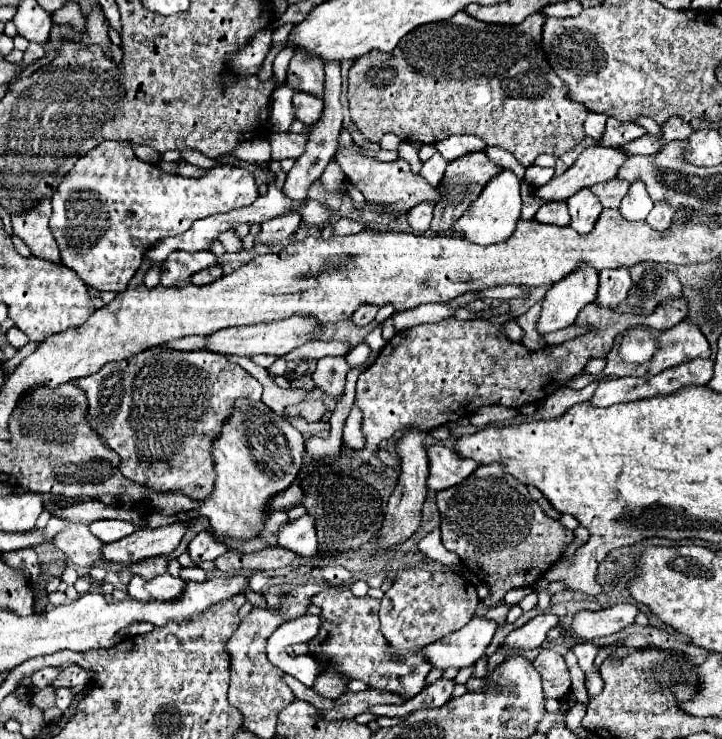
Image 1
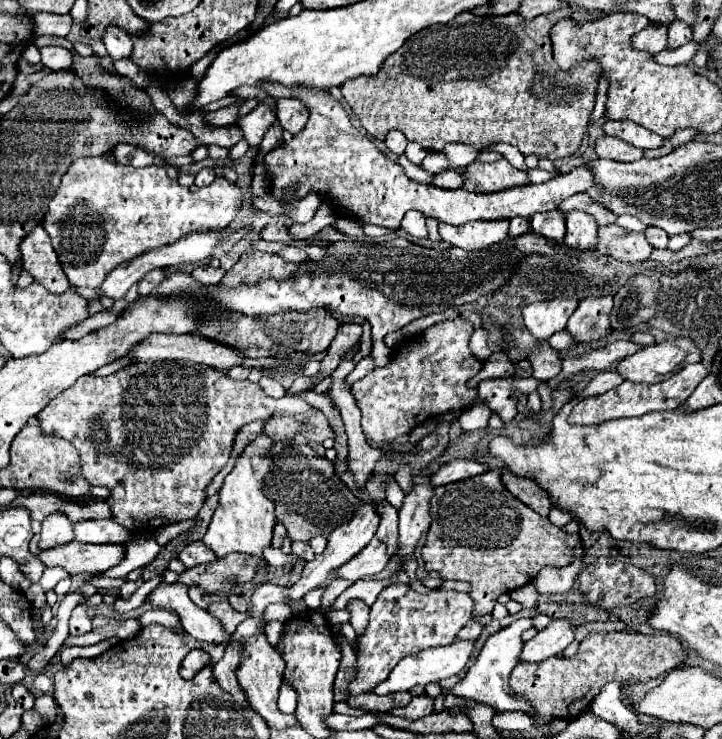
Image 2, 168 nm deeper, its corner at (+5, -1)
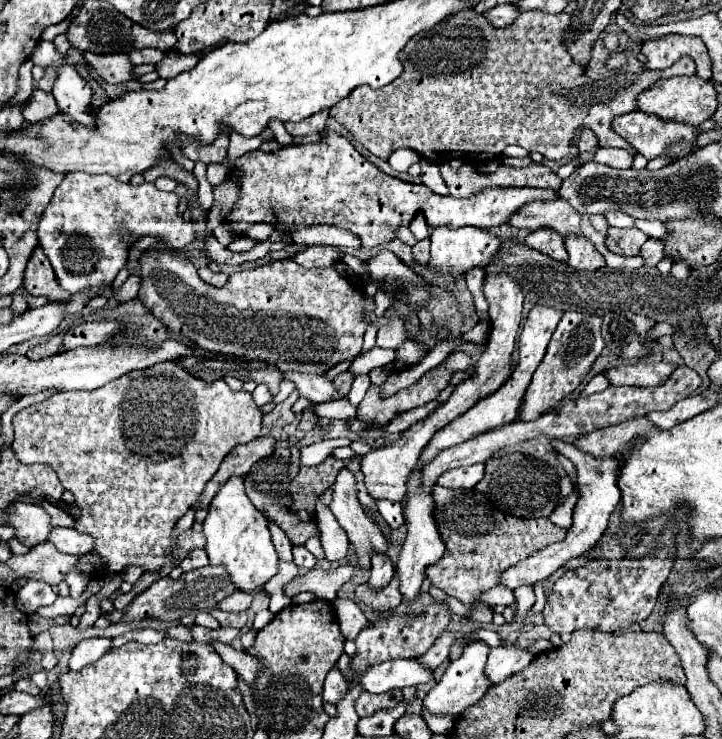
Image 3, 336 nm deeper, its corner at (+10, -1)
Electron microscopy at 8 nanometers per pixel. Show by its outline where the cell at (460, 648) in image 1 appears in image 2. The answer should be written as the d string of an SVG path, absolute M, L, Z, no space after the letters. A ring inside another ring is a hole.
M457 640L449 646L441 646L441 648L429 648L425 652L417 652L417 654L411 654L411 656L405 656L395 668L393 672L389 674L387 680L383 680L373 692L383 696L383 694L393 694L393 692L401 692L401 690L411 690L413 686L417 684L431 684L431 682L439 682L439 680L445 680L453 674L459 674L467 662L469 662L469 656L471 656L471 650L473 650L473 642L465 642L465 640Z

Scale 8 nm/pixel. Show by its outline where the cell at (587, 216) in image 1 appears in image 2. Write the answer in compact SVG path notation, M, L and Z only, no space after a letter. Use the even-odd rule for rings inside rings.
M571 212L567 216L565 246L581 252L595 252L597 248L597 224L593 216L585 212Z

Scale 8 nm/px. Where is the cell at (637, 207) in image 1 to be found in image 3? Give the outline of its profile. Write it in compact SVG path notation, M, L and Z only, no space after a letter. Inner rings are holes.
M606 212L604 216L606 216L608 224L614 228L632 228L634 226L634 218L630 218L624 212Z

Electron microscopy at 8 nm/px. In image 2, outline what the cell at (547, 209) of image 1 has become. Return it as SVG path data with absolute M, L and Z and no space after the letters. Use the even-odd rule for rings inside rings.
M539 212L531 218L531 228L535 234L549 238L555 244L563 244L565 238L565 216L561 212Z

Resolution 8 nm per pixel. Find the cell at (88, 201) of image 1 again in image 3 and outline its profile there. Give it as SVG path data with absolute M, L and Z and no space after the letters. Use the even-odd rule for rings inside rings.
M70 172L66 174L64 182L54 190L54 196L46 210L40 214L38 222L38 242L46 252L56 278L64 290L70 294L82 290L102 290L110 286L116 274L126 266L132 248L144 236L154 236L162 248L168 250L184 250L188 244L196 240L196 222L188 222L178 212L178 194L176 192L162 192L156 188L154 182L144 182L138 186L124 184L112 176L92 176L84 172Z

